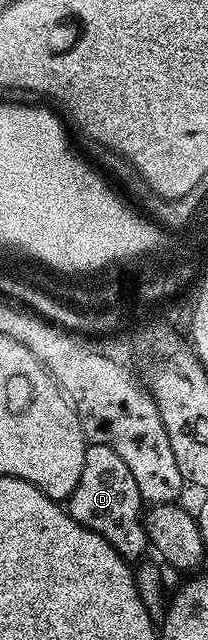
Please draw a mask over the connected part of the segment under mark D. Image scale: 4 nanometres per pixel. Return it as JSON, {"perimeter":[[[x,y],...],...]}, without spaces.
{"perimeter":[[[104,444],[87,445],[84,452],[84,472],[80,472],[80,484],[68,499],[68,509],[72,520],[84,528],[104,536],[112,548],[127,560],[138,560],[148,550],[146,523],[144,521],[144,503],[140,488],[128,469],[128,464]]]}

